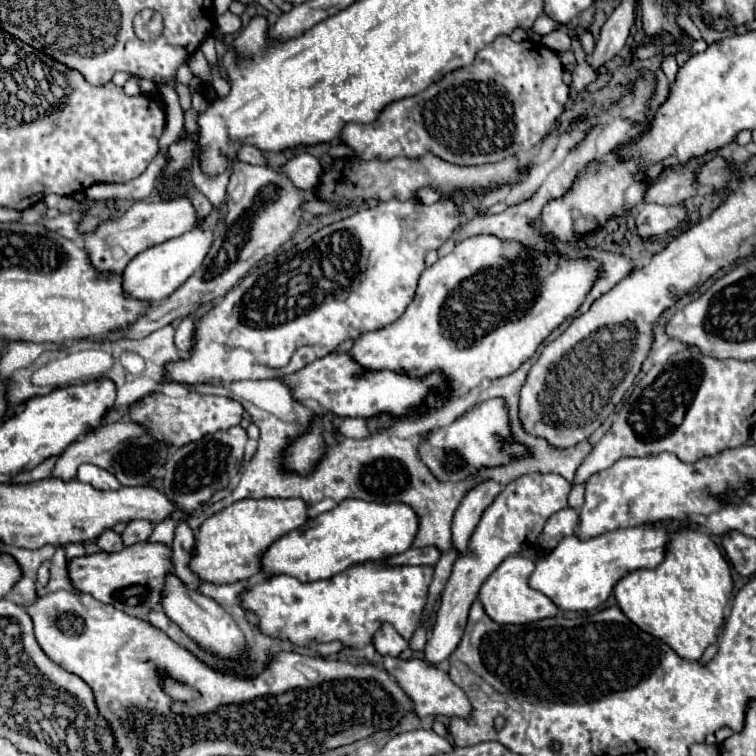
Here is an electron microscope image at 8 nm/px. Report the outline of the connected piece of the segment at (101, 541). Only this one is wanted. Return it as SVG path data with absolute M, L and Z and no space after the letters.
M105 530L105 532L97 538L97 546L99 546L103 552L119 552L119 550L125 548L121 536L119 536L117 532L113 532L113 530Z

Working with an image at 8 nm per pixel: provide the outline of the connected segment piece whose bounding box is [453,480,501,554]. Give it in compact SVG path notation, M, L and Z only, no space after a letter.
M485 480L485 482L479 482L477 486L473 486L461 500L461 504L453 516L453 544L461 554L467 552L467 542L469 542L475 526L479 524L483 510L493 502L493 498L499 492L501 492L499 482Z

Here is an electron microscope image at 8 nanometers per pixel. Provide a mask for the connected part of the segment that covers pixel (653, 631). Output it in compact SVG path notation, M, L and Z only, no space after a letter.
M683 526L683 528L669 532L669 536L671 538L667 544L665 560L653 570L641 568L641 570L629 572L615 584L613 594L615 594L615 600L617 600L619 608L623 610L623 614L633 624L637 624L643 632L663 640L685 660L699 660L703 656L705 648L709 644L717 642L719 626L725 622L725 606L733 592L731 568L729 568L727 560L723 558L723 554L719 552L717 544L701 528Z

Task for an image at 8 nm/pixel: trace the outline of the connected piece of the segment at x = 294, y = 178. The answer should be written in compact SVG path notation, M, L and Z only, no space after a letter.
M299 154L295 158L291 158L283 168L283 174L287 174L291 178L291 182L299 188L313 188L319 184L321 176L323 176L323 168L319 164L317 158L313 158L311 154Z

